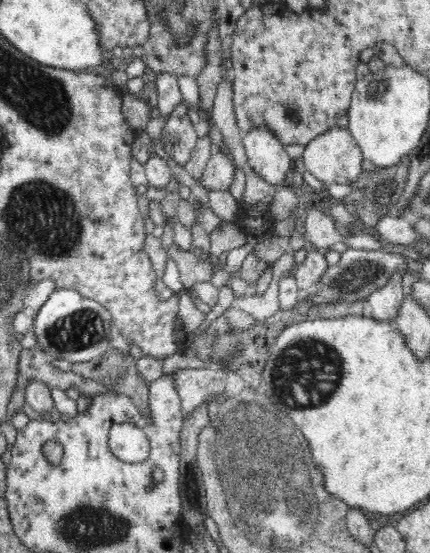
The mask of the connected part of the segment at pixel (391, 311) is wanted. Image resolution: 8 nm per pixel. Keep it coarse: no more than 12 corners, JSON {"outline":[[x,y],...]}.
{"outline":[[393,274],[367,299],[375,320],[392,321],[405,296],[403,274]]}

